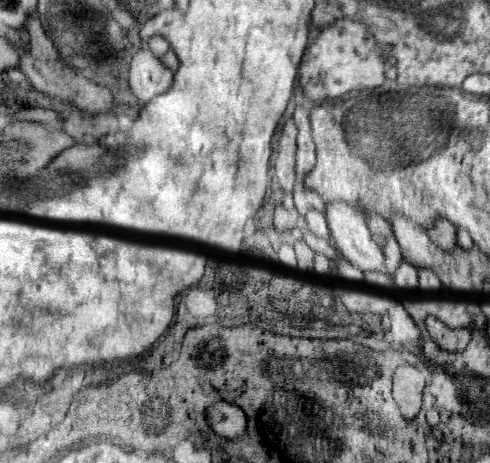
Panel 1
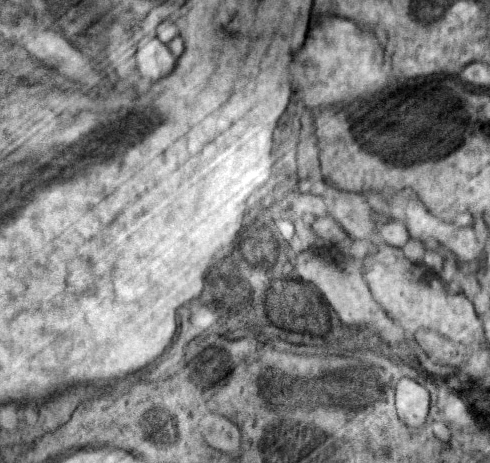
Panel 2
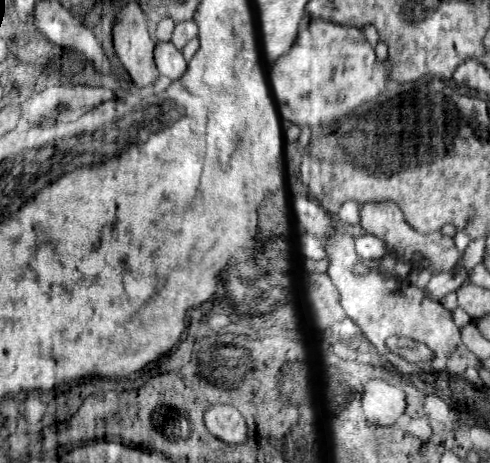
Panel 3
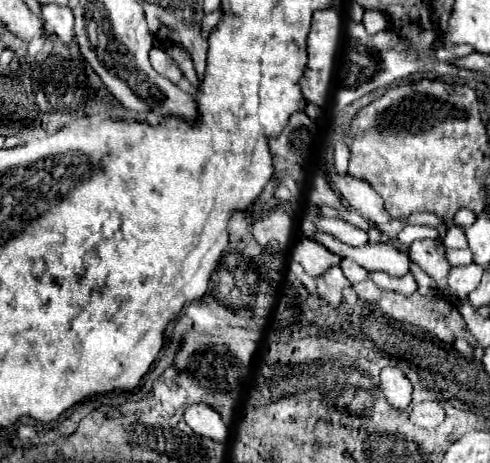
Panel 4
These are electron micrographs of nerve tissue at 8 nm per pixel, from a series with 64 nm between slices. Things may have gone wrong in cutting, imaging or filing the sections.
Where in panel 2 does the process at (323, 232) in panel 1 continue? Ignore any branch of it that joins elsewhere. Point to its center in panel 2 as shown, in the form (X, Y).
(305, 203)

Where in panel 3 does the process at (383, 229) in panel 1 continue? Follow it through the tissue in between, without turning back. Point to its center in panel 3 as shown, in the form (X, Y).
(349, 212)

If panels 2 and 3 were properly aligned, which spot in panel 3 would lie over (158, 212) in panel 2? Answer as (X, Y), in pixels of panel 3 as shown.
(179, 201)

